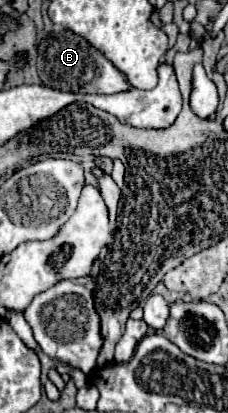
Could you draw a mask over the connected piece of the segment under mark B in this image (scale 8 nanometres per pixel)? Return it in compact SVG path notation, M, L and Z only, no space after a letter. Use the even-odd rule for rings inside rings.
M52 31L40 39L38 45L38 75L44 85L58 91L88 93L88 95L110 95L118 91L130 91L126 75L118 71L96 47L92 47L84 37L72 31Z

